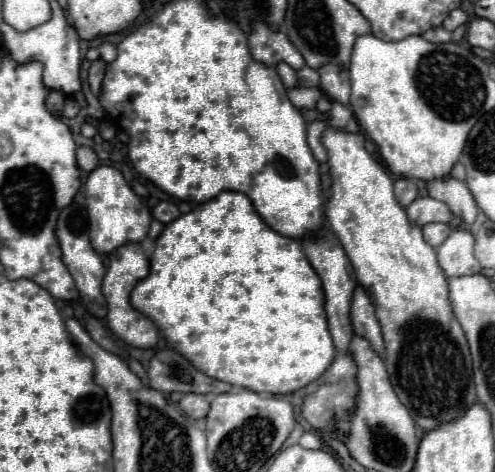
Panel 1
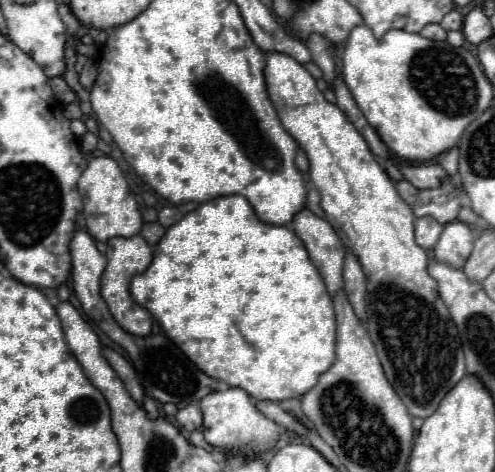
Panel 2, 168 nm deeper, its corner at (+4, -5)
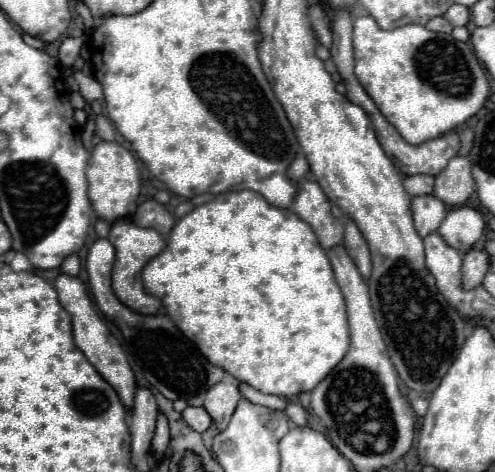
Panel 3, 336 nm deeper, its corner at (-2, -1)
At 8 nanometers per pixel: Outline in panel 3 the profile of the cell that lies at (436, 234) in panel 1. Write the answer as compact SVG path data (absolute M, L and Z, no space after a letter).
M416 196L412 198L412 212L414 212L414 226L422 238L436 232L440 222L444 220L446 204L434 196Z

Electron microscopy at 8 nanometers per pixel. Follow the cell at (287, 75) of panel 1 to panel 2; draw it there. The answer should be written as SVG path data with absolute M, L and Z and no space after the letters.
M268 52L266 66L264 66L266 90L270 100L276 106L278 118L286 132L298 142L298 146L306 152L310 162L310 180L320 192L320 206L326 212L326 220L338 230L344 246L350 246L358 260L362 262L362 270L366 274L366 330L374 340L376 352L380 356L384 374L388 382L398 390L402 402L412 416L428 418L436 408L438 402L444 398L446 390L454 386L466 374L464 368L464 352L458 338L458 330L450 312L446 310L444 302L438 296L438 282L426 274L428 266L428 252L422 250L414 242L414 212L396 192L394 180L386 174L386 170L376 162L372 156L366 140L362 134L352 126L346 114L336 106L330 104L324 94L318 90L316 80L310 72L296 62L292 56L284 52Z

